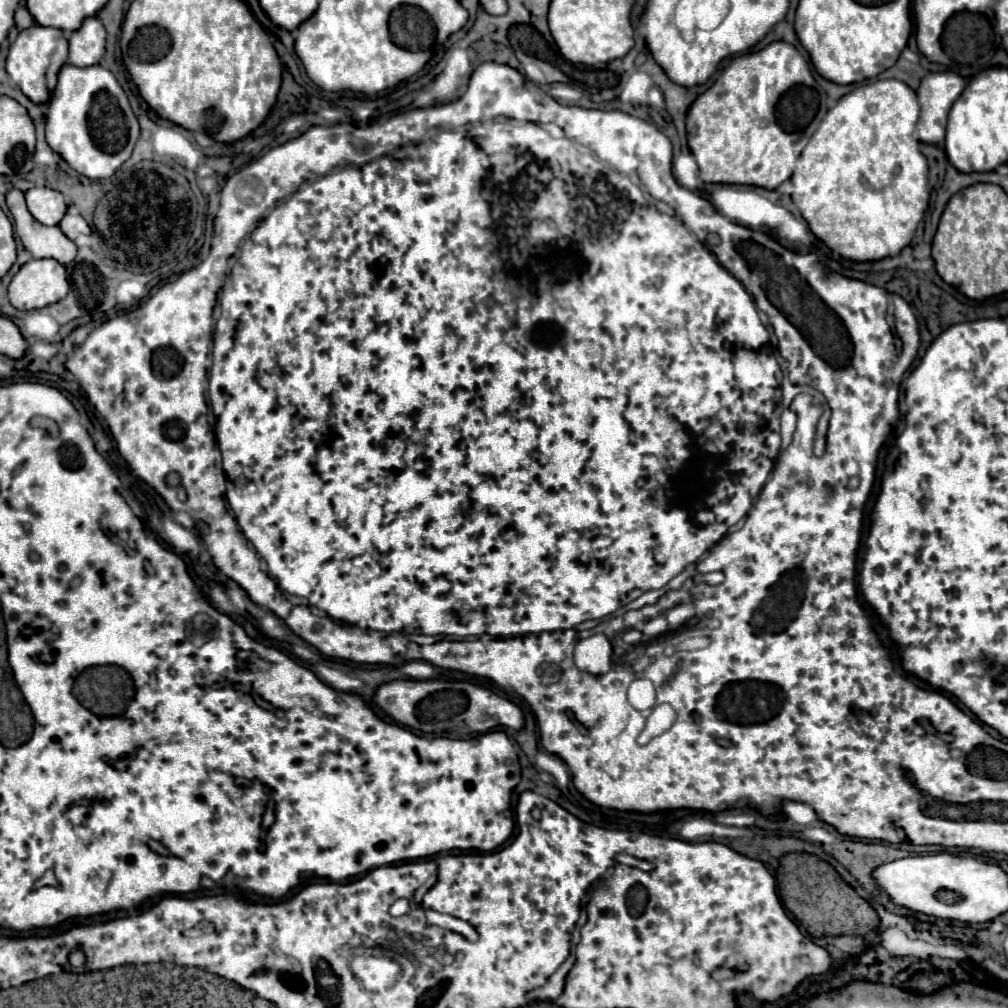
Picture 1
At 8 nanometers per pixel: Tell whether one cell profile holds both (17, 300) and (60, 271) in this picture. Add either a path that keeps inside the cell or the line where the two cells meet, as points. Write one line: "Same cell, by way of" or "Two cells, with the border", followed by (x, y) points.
Same cell, by way of (38, 282)

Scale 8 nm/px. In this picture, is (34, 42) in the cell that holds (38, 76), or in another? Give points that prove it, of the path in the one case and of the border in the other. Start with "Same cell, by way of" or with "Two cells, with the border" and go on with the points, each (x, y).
Same cell, by way of (36, 59)

